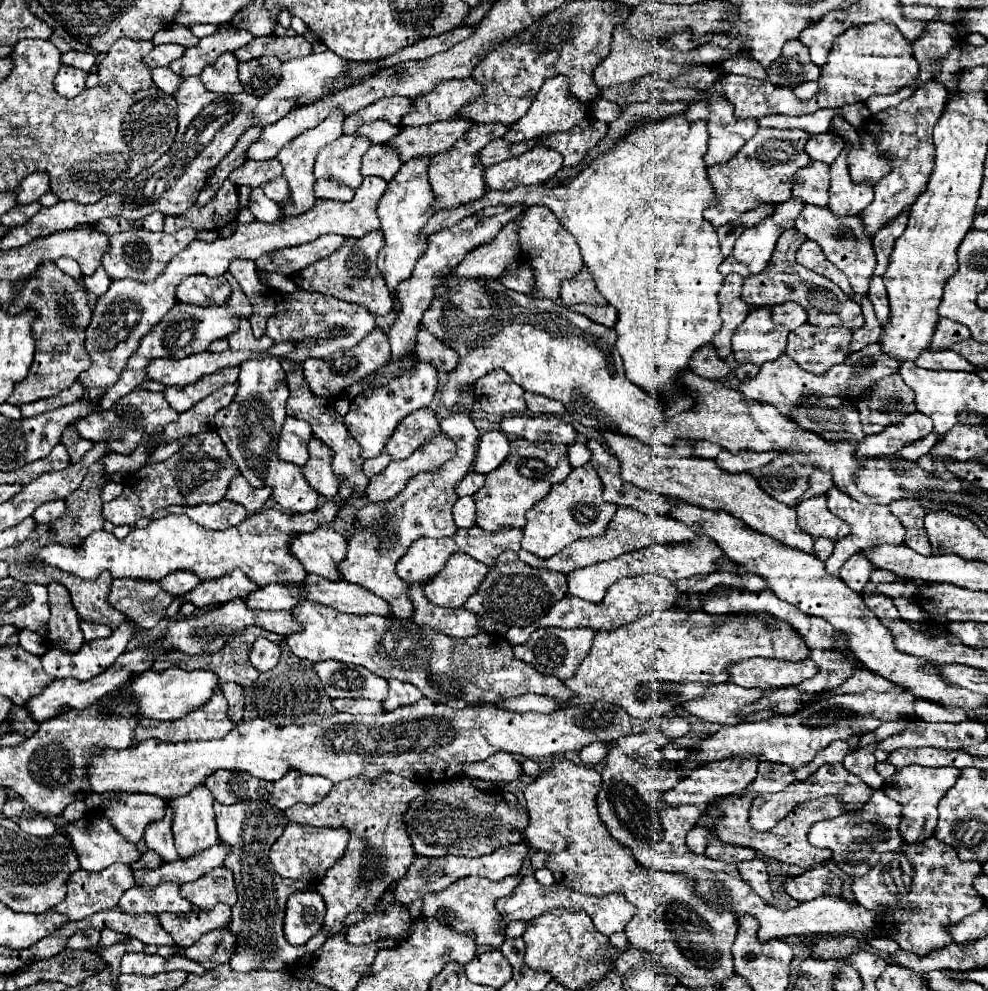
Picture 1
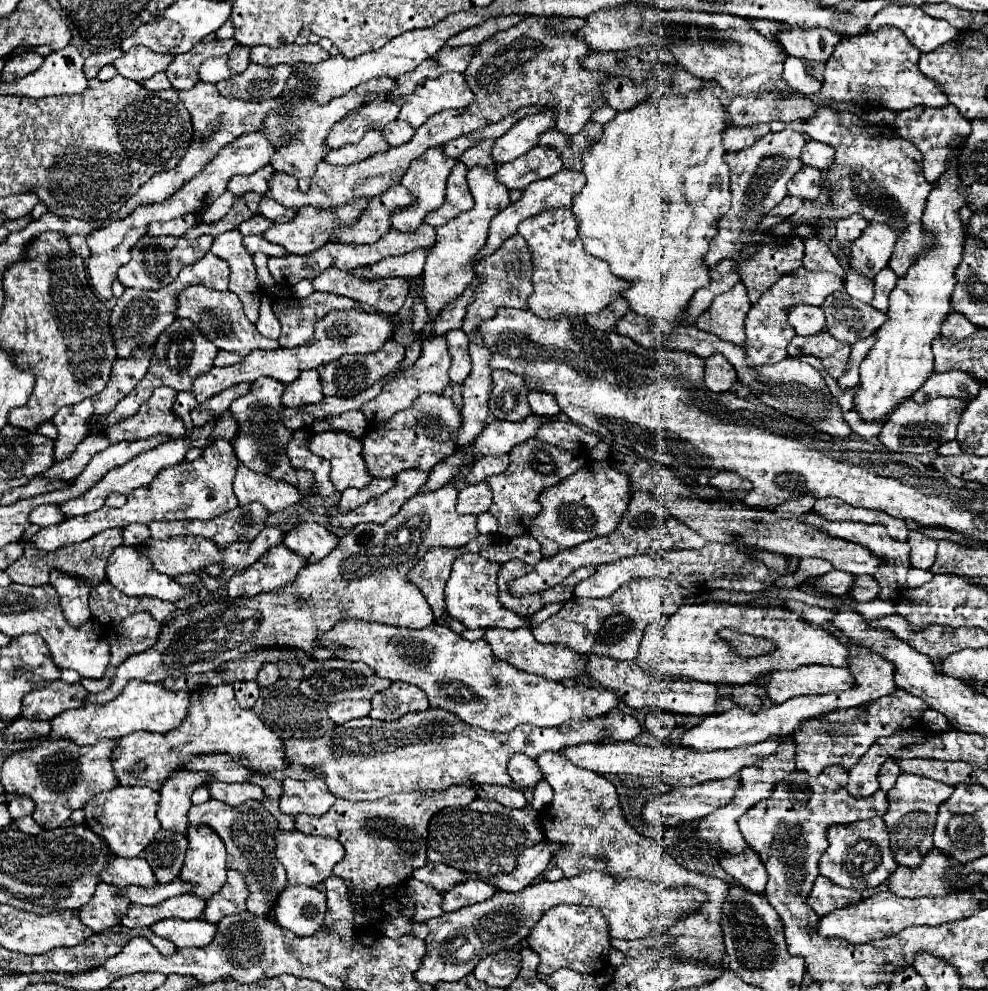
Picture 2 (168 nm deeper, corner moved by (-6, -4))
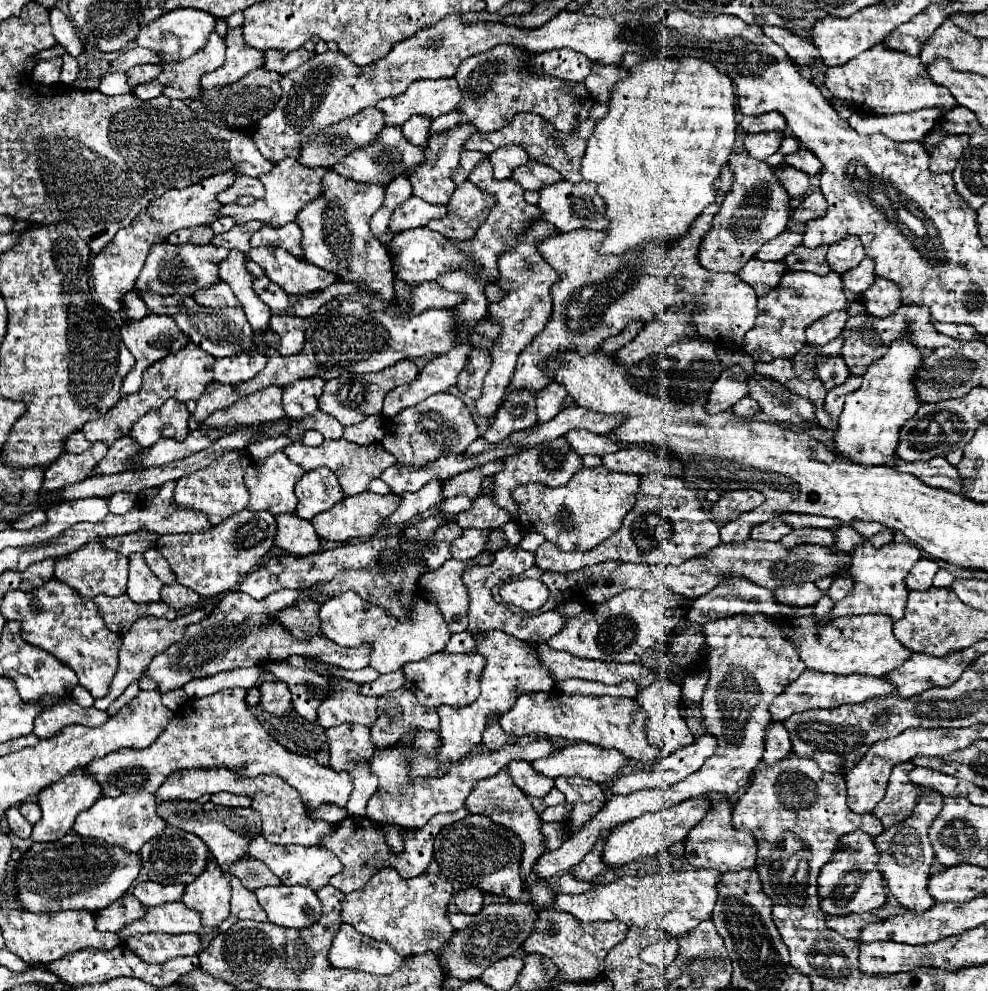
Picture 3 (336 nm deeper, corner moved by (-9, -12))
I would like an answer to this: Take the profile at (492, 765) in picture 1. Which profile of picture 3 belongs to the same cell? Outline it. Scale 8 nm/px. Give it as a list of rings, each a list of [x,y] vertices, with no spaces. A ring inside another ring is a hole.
[[[514,760],[508,766],[514,784],[526,794],[526,796],[534,796],[534,798],[544,798],[552,788],[554,788],[554,780],[536,774],[536,770],[532,768],[530,762],[524,760]]]

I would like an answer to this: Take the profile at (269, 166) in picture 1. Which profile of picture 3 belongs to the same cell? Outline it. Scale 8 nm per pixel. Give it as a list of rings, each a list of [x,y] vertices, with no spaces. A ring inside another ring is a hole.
[[[238,174],[238,178],[222,194],[218,194],[218,202],[220,204],[232,204],[244,194],[254,196],[254,198],[262,198],[262,194],[264,194],[262,182],[258,178],[250,178],[250,176]]]

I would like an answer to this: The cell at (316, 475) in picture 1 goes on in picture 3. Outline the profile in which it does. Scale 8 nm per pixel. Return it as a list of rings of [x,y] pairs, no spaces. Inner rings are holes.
[[[324,440],[322,446],[318,448],[310,448],[310,446],[304,446],[302,442],[292,442],[288,444],[284,450],[282,450],[292,462],[296,462],[298,466],[302,466],[304,470],[310,470],[310,468],[320,468],[320,466],[326,466],[330,468],[336,476],[338,476],[338,482],[344,490],[346,496],[356,496],[356,494],[362,494],[368,490],[368,482],[378,478],[386,468],[394,466],[394,456],[390,452],[386,452],[386,448],[380,444],[380,442],[374,442],[374,444],[366,444],[366,446],[360,446],[360,444],[354,444],[354,442],[346,442],[346,440]]]

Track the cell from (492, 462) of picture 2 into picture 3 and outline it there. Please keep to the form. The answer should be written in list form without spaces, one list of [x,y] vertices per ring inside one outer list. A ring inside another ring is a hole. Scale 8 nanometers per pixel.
[[[472,468],[468,472],[460,472],[460,474],[444,480],[442,496],[444,498],[452,498],[452,496],[458,496],[458,494],[464,494],[464,496],[476,498],[480,494],[480,486],[482,486],[484,478],[486,476],[484,476],[484,472],[480,468]]]

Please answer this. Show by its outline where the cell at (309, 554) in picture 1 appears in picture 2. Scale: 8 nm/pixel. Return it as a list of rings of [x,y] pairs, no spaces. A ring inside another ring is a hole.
[[[305,522],[295,526],[293,530],[289,530],[285,534],[283,544],[299,554],[301,558],[305,558],[307,564],[315,564],[319,562],[323,556],[327,556],[337,544],[341,542],[339,536],[335,536],[333,532],[329,532],[325,526],[315,524],[315,522]]]

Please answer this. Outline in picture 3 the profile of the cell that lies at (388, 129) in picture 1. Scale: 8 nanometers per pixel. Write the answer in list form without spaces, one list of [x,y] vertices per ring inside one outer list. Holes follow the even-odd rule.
[[[422,116],[410,118],[402,126],[406,140],[416,144],[416,146],[424,146],[428,142],[428,138],[430,138],[430,122],[432,122],[432,118],[422,118]]]

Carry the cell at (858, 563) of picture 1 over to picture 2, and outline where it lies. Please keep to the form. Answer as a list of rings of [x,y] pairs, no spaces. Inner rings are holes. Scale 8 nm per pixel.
[[[833,570],[825,576],[819,576],[817,580],[819,590],[827,590],[829,594],[837,594],[837,596],[849,596],[853,584],[855,584],[855,574],[847,574],[841,570]]]

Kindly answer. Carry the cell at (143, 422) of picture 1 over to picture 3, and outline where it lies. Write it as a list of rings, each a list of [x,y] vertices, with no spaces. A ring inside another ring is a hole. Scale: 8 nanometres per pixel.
[[[170,398],[164,406],[150,410],[142,420],[138,420],[130,432],[132,440],[142,448],[150,448],[160,438],[182,440],[188,436],[188,418],[190,412],[186,404]]]

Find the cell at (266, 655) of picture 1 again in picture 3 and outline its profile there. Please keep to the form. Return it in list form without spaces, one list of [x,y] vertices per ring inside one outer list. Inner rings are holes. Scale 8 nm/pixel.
[[[274,680],[274,682],[264,682],[260,686],[260,706],[270,712],[276,718],[284,718],[292,712],[292,698],[286,682]]]

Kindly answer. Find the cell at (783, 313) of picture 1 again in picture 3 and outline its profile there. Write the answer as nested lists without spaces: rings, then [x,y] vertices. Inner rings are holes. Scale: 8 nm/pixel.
[[[840,310],[840,312],[834,312],[834,314],[822,316],[810,328],[806,328],[808,344],[820,344],[822,346],[822,344],[830,342],[832,338],[836,338],[844,330],[846,320],[848,320],[846,310]]]

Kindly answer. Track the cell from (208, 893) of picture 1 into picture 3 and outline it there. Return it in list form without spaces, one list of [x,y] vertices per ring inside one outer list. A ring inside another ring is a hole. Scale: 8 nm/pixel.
[[[230,876],[230,886],[232,886],[232,900],[230,900],[230,918],[220,924],[220,932],[226,932],[234,922],[238,920],[256,920],[256,922],[266,922],[266,912],[260,908],[256,902],[254,892],[246,890],[244,884]]]

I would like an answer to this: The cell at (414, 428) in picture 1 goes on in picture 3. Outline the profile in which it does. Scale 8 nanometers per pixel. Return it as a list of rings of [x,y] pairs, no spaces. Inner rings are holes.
[[[448,392],[434,394],[426,398],[422,404],[404,408],[400,410],[400,414],[390,418],[388,422],[390,424],[386,424],[382,446],[396,456],[398,464],[426,466],[438,460],[442,454],[464,454],[470,442],[478,438],[478,428],[466,404]]]

